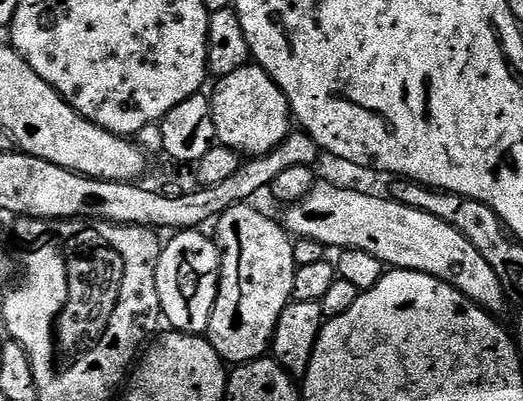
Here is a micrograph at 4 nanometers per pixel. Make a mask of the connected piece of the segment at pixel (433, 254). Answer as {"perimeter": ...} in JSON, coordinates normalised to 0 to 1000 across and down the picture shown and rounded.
{"perimeter":[[[608,451],[587,479],[587,489],[576,504],[558,506],[553,524],[541,541],[541,561],[554,586],[568,594],[593,594],[623,618],[646,613],[646,626],[685,623],[702,628],[717,648],[725,648],[738,668],[755,673],[792,673],[809,678],[816,688],[832,688],[862,718],[885,728],[885,738],[908,756],[910,763],[922,763],[933,783],[958,788],[958,781],[969,771],[962,708],[954,708],[954,688],[939,671],[939,658],[924,648],[916,618],[885,589],[885,579],[870,579],[862,559],[847,559],[839,539],[824,539],[801,519],[774,514],[767,504],[753,499],[750,491],[727,494],[721,484],[696,484],[690,474],[665,474],[660,464],[642,464],[637,454]]]}

